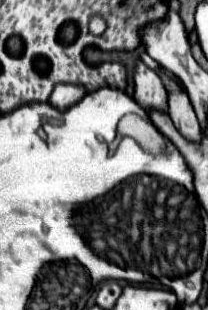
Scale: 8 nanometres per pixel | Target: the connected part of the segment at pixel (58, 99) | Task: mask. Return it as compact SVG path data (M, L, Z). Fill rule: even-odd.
M57 84L47 102L49 102L53 108L67 110L67 108L73 106L75 102L79 102L83 96L85 96L85 88L83 88L83 86L75 86L75 84Z

